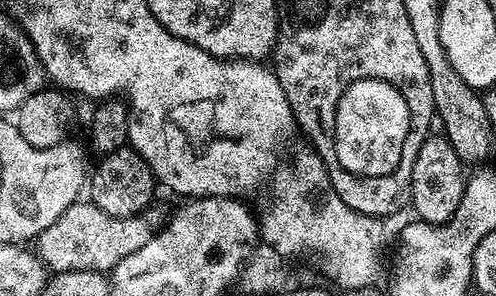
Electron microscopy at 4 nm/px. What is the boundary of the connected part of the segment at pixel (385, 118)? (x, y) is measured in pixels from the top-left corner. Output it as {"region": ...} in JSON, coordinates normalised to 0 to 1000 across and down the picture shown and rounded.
{"region":[[[754,264],[722,270],[690,314],[681,341],[677,416],[669,429],[669,507],[694,574],[722,598],[774,598],[794,581],[810,544],[823,429],[819,341],[794,287]]]}

